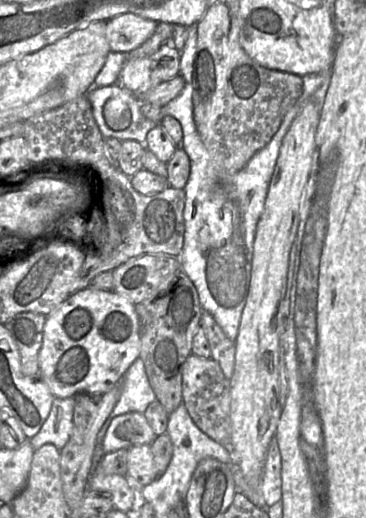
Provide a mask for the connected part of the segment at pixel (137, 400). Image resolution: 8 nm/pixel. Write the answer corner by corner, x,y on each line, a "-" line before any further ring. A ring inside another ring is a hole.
138,357
124,374
119,382
121,389
120,397
111,414
103,424
97,436
96,450
93,455
93,469
104,456
101,442
105,437
107,429
115,417
128,412
144,413
150,403
154,402
156,395
149,383
143,360

